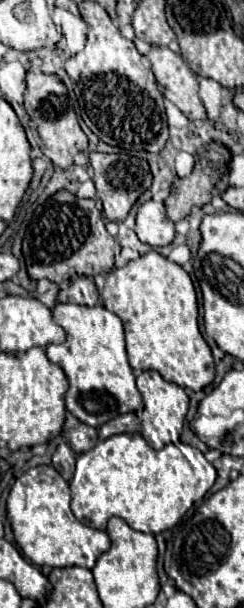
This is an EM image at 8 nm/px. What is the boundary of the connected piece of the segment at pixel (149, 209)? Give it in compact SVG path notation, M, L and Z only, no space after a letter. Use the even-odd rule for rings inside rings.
M147 200L137 212L137 236L149 246L169 246L175 238L175 224L167 218L163 202Z

